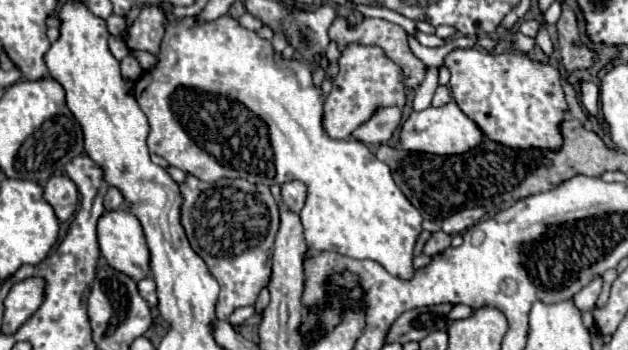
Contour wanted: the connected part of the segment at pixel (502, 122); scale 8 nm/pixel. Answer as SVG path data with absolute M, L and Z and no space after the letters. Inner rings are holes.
M456 48L444 58L450 70L450 94L460 110L470 116L488 140L514 150L562 146L560 124L568 112L560 70L552 64L530 60L524 54L490 54L476 48Z

